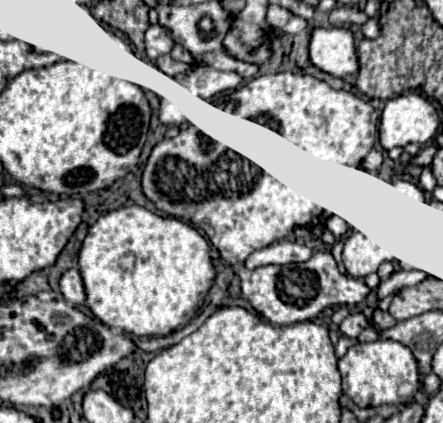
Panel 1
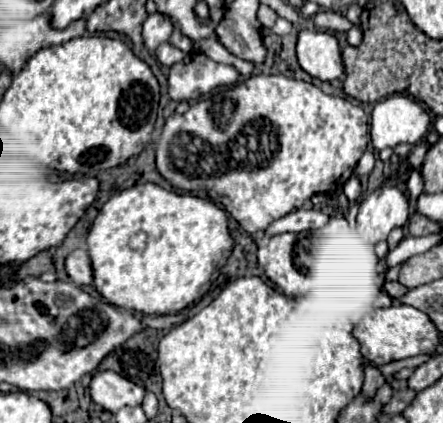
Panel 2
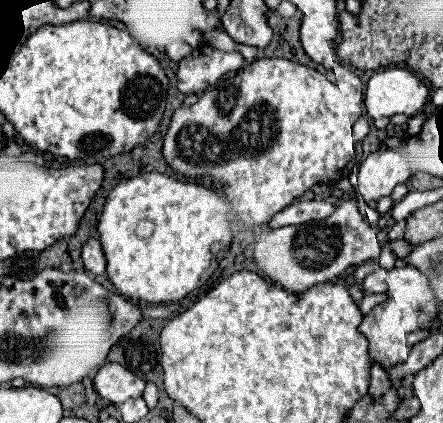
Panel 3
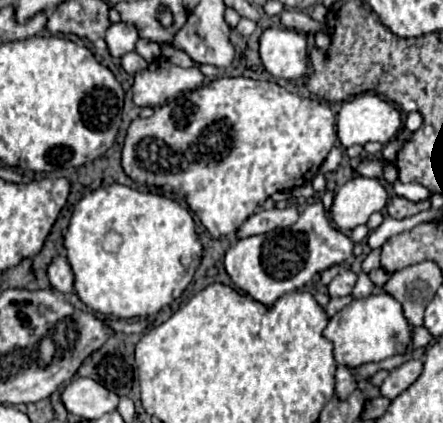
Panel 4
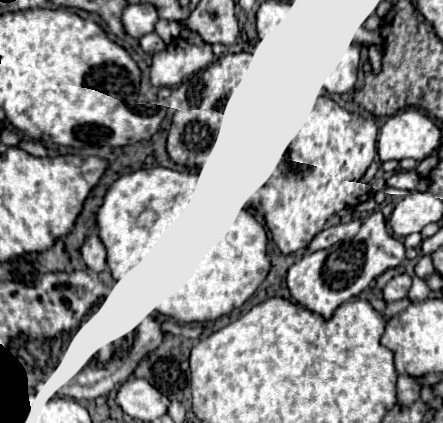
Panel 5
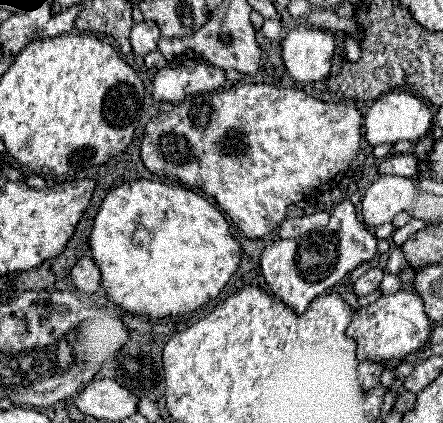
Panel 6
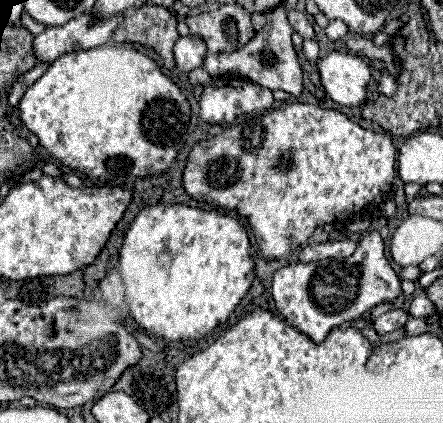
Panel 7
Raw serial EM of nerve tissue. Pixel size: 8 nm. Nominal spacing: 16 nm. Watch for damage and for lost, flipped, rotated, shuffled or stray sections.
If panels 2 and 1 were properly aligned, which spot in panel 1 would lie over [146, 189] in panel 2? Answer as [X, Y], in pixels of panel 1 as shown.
[133, 211]

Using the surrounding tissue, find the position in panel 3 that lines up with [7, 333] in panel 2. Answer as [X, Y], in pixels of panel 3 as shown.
[24, 325]

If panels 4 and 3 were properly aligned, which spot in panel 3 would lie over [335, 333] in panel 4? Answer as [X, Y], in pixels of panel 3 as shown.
[370, 329]

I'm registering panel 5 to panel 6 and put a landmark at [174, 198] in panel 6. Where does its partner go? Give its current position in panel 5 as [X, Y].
[186, 185]

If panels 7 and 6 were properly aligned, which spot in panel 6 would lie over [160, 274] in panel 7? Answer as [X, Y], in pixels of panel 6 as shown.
[140, 253]

